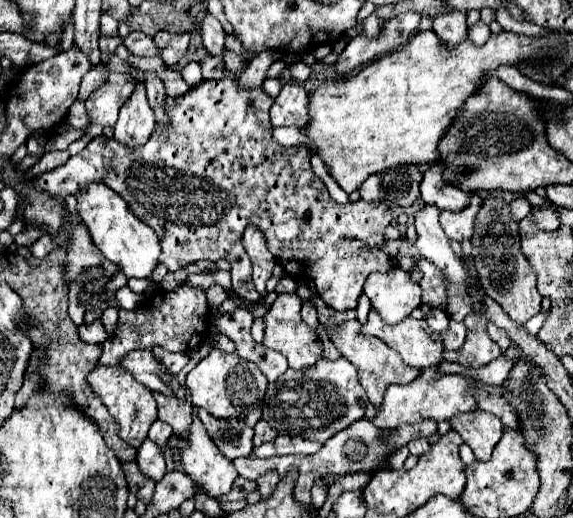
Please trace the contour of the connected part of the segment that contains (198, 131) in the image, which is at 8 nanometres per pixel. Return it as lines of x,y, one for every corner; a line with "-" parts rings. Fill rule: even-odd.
224,73
222,81
202,81
200,85
192,87
188,93
180,95
180,97
166,97
166,103
164,103
164,109
166,109
166,115
168,115
168,125
156,125
154,133
150,135
150,139
138,147
138,149
130,149
126,147
124,143
116,141
114,137
94,137
78,155
70,157
66,165
54,169
54,171
48,171
48,173
42,173
38,175
32,185
40,191
46,191
50,197
54,199
66,199
68,195
76,195
80,193
82,189
86,189
90,183
104,183
108,185
110,189
114,189
122,199
126,199
128,207
132,213
136,213
136,217
140,221
144,221
148,227
152,227
160,239
160,247
162,247
162,253
160,253
160,263
164,263
168,267
168,271
178,271
178,269
184,269
188,263
196,263
196,261
202,261
202,259
208,259
208,261
218,261
218,259
226,259
230,263
230,273
232,273
232,289
236,291
242,299
246,301
256,302
261,298
261,295
256,291
252,280
252,263
249,257
242,247
242,233
244,233
244,227
246,225
256,225
260,227
260,231
266,235
268,239
268,249
272,255
276,255
276,261
282,265
282,269
286,271
286,275
292,277
298,277
298,269
302,271
302,275
306,277
306,281
312,281
318,295
324,299
324,303
332,309
338,309
338,311
346,311
346,309
356,309
358,305
358,297
362,295
362,285
366,281
366,277
372,273
372,271
390,271
392,269
392,261
390,257
382,251
382,245
384,245
384,229
390,225
392,221
392,213
390,213
390,207
382,201
376,201
376,203
366,203
364,199
358,199
358,201
352,201
352,203
346,203
346,205
338,205
330,199
328,195
328,189
326,185
312,173
312,169
304,169
304,164
309,164
311,153
310,150
304,146
291,146
282,147
274,141
272,137
272,125
270,125
270,107
272,107
272,97
266,95
260,87
256,89
240,89
236,83
234,83
234,75
230,73

